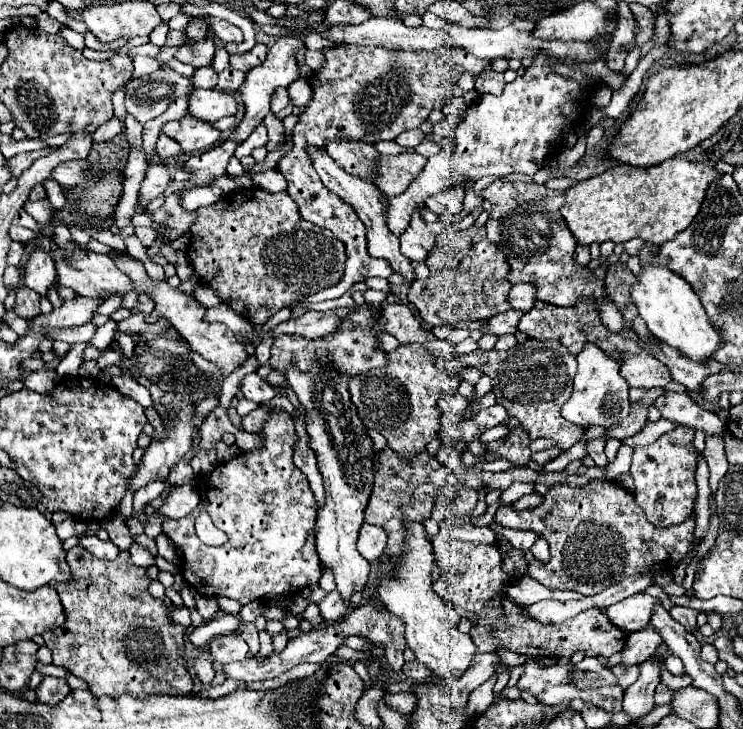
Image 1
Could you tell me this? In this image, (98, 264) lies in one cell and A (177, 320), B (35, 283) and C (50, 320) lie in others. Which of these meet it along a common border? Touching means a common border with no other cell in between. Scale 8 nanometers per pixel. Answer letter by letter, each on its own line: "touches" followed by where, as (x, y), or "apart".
A: touches (123, 273)
B: touches (56, 273)
C: touches (91, 296)

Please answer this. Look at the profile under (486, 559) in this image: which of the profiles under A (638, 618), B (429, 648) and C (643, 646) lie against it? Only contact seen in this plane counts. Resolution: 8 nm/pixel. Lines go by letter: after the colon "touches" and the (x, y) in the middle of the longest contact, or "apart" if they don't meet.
A: touches (614, 625)
B: touches (437, 592)
C: touches (624, 642)

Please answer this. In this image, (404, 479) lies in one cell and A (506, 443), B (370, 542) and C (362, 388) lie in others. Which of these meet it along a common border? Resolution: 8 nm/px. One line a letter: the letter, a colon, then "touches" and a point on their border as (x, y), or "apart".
A: apart
B: touches (385, 533)
C: touches (402, 455)

